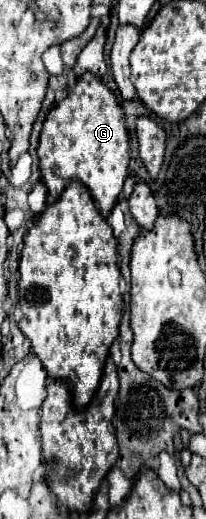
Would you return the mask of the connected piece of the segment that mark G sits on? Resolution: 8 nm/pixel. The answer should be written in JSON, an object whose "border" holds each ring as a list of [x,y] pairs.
{"border":[[[84,73],[70,95],[50,109],[44,127],[40,131],[38,157],[42,181],[50,197],[58,197],[64,185],[72,179],[82,181],[92,199],[98,203],[102,217],[106,219],[118,201],[122,183],[128,175],[130,151],[124,111],[118,105],[114,93],[92,73]]]}

